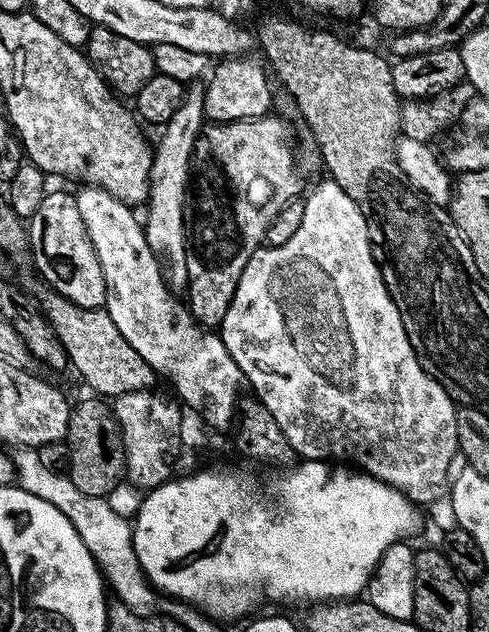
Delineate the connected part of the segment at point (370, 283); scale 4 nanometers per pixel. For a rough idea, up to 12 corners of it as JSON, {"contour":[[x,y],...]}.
{"contour":[[333,181],[220,336],[299,456],[443,494],[455,400]]}

